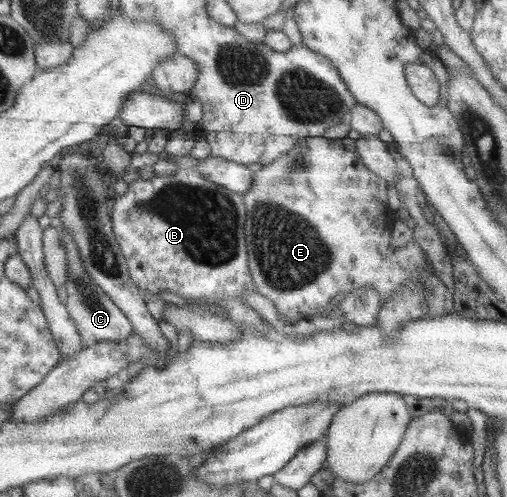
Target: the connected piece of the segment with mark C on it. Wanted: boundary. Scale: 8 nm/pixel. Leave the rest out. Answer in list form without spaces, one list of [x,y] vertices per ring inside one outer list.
[[[63,229],[62,239],[68,250],[69,257],[69,280],[66,282],[68,293],[68,307],[74,316],[76,325],[82,334],[84,346],[102,343],[103,341],[121,342],[129,340],[134,333],[133,323],[127,315],[121,310],[120,306],[97,284],[91,275],[87,272],[82,258],[80,257],[77,245],[73,240],[72,234],[68,230]]]

